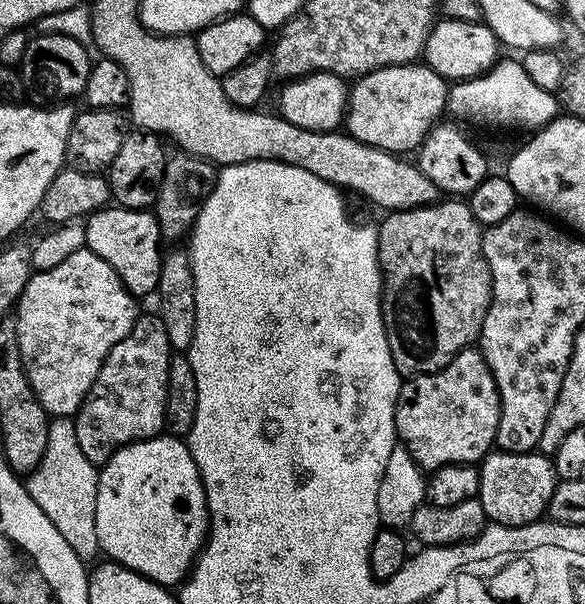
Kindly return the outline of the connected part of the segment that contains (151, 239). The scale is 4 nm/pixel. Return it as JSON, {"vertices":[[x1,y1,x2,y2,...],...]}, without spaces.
{"vertices":[[106,207,89,214,84,218,83,224,85,226,85,248,90,249,95,255,99,255,99,259,103,259,103,263,107,263,111,267,111,271,115,271,115,275,119,275,123,287,127,287,129,293,138,299,144,299,148,293,151,295,157,293,159,267,163,256,163,248,161,249,163,238,156,212,149,209]]}

